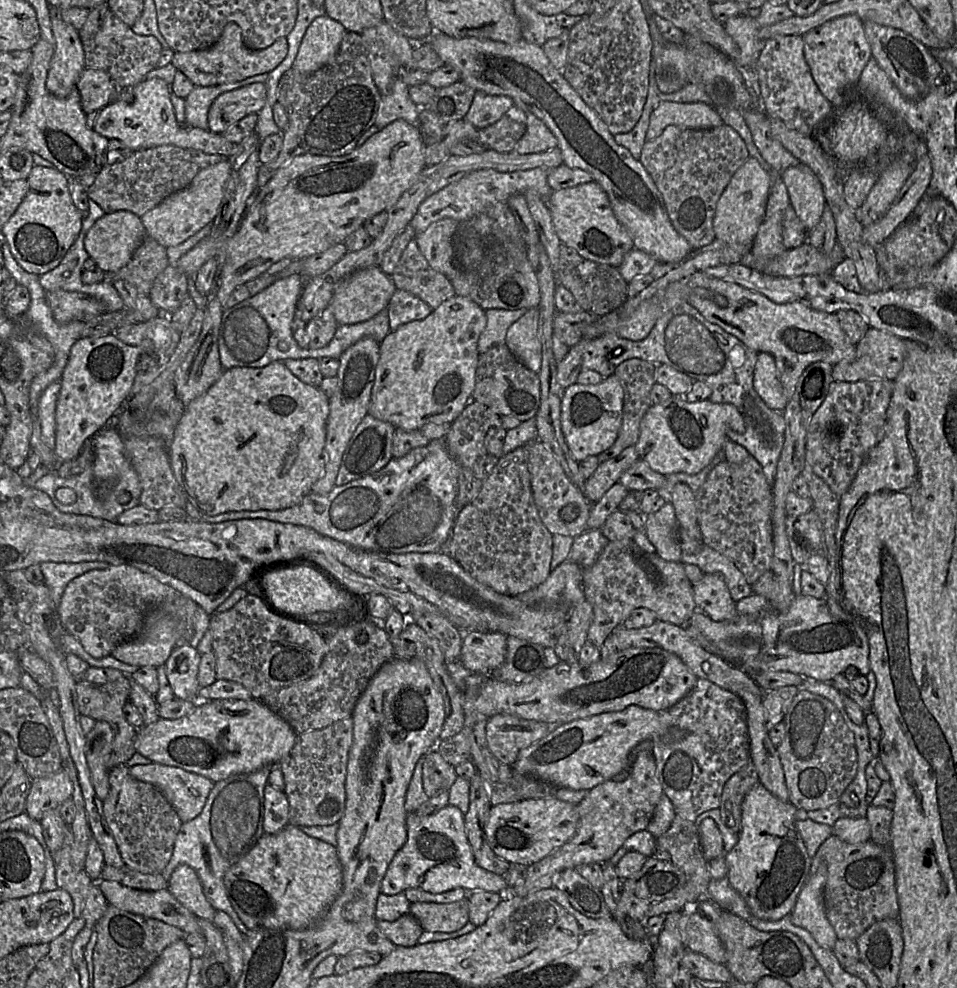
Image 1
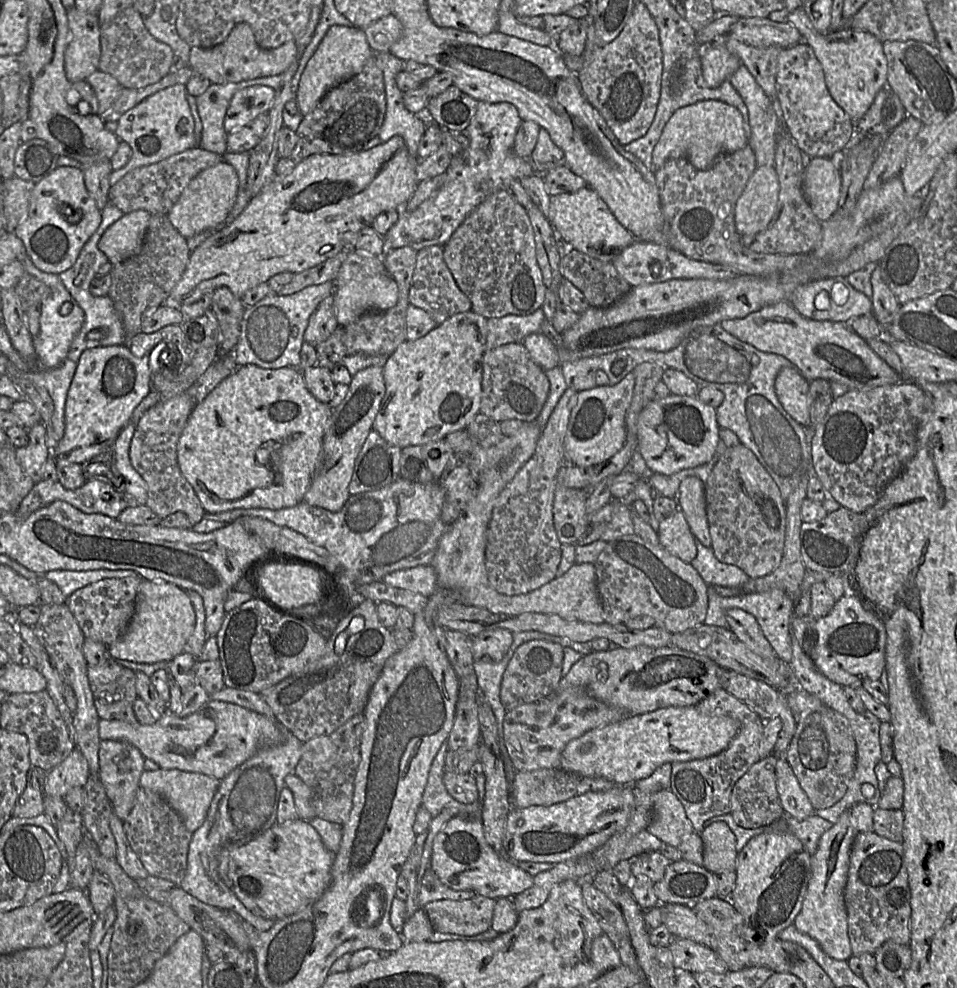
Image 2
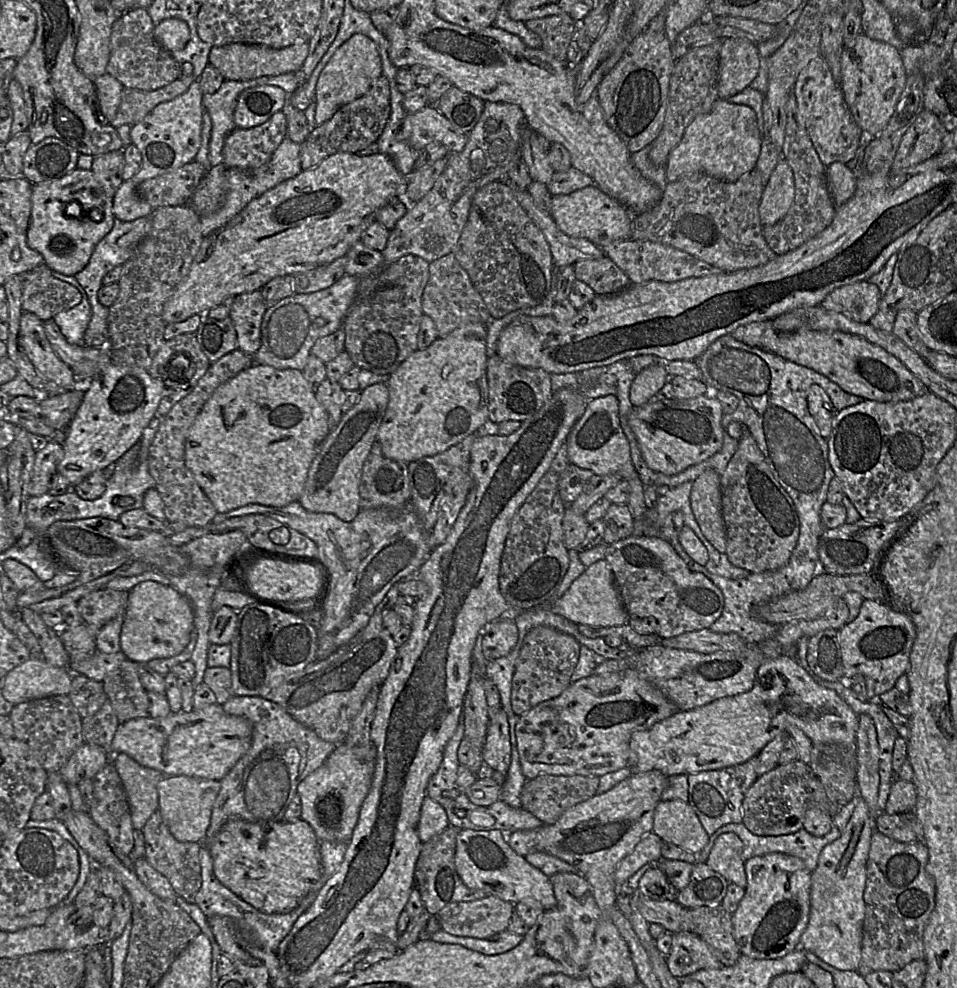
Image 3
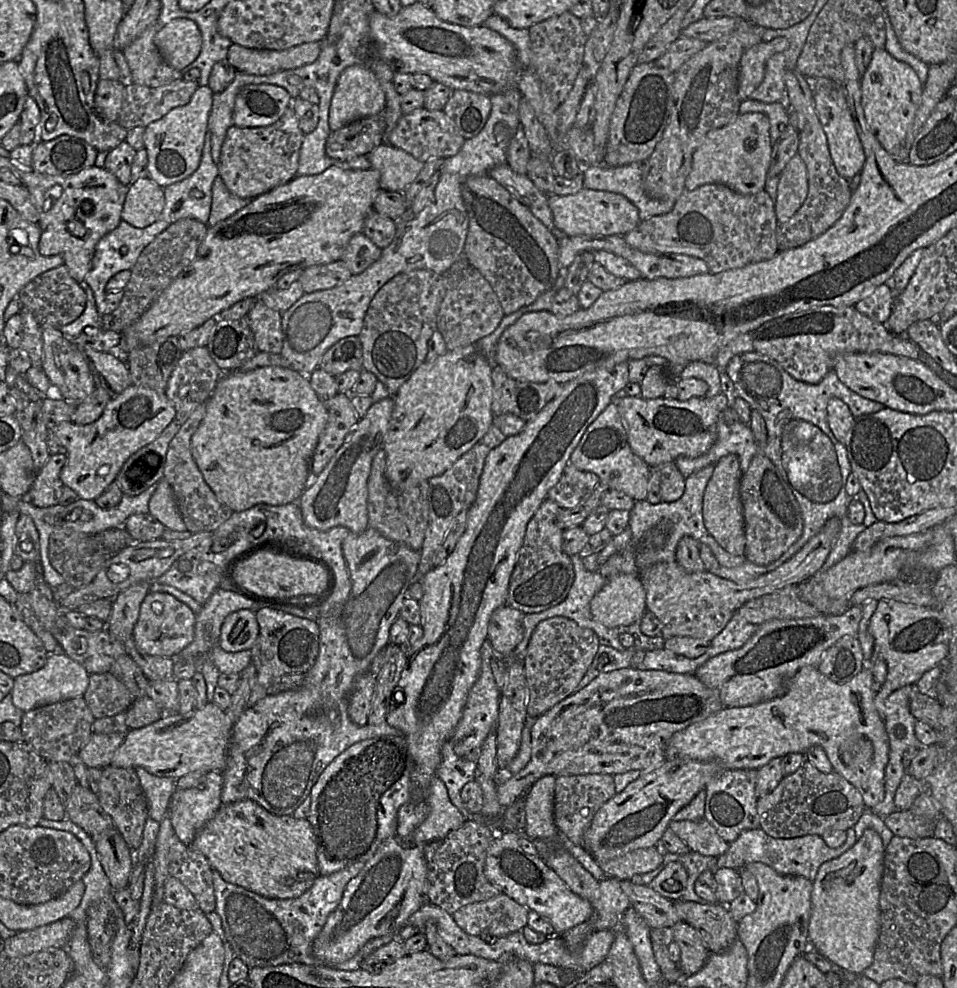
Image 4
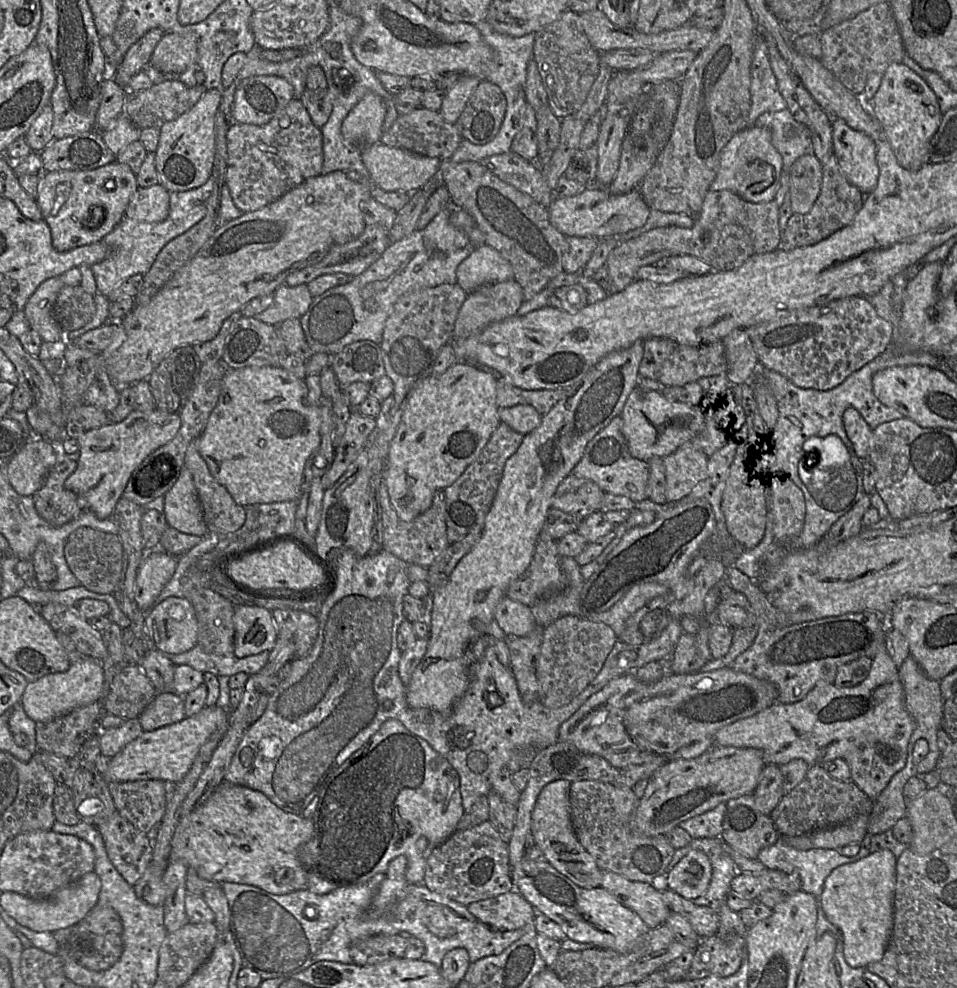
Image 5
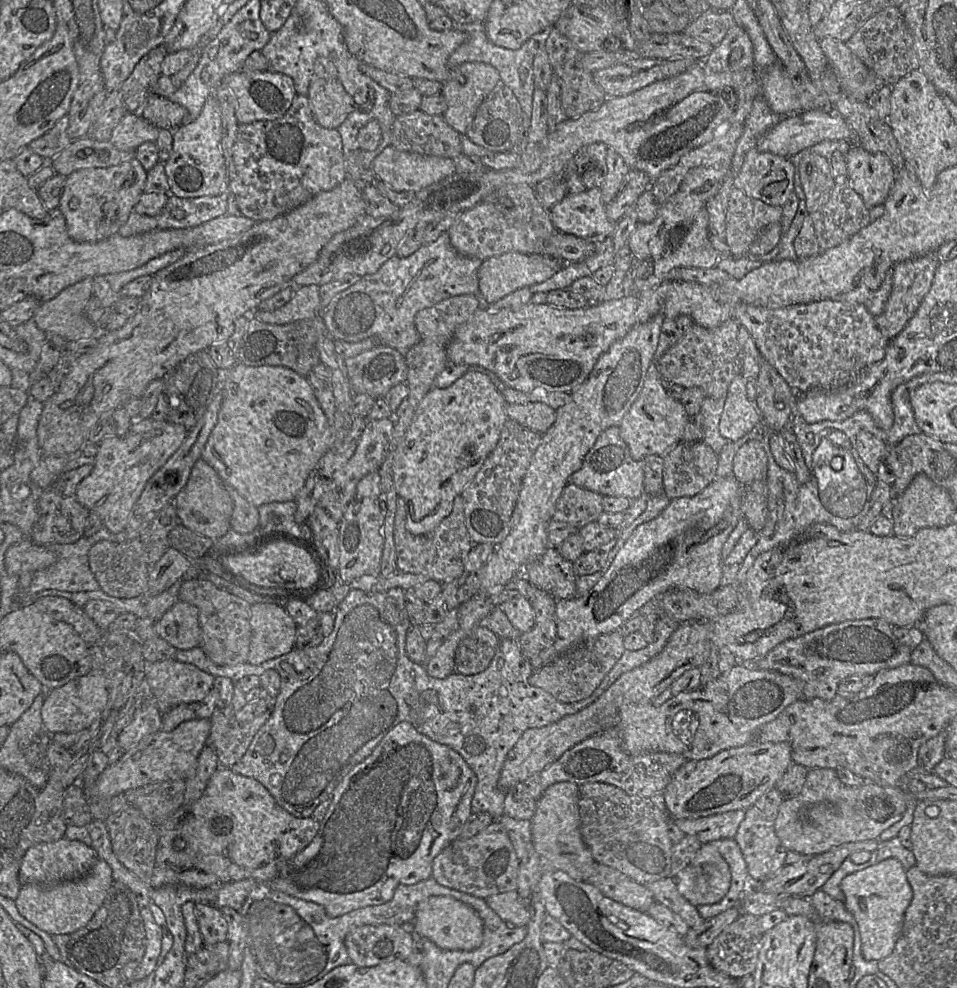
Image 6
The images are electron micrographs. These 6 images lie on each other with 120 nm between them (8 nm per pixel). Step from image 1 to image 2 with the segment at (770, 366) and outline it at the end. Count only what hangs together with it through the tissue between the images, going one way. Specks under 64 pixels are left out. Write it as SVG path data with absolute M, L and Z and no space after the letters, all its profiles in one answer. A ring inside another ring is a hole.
M784 367L775 380L775 392L785 411L807 428L810 424L807 394L809 381L795 367Z

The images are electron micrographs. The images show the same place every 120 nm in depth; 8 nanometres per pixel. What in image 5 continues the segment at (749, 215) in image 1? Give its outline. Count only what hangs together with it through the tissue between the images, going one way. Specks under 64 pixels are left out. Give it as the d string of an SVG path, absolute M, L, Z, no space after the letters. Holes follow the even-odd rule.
M813 153L800 156L791 166L789 192L794 214L806 214L821 190L822 163Z

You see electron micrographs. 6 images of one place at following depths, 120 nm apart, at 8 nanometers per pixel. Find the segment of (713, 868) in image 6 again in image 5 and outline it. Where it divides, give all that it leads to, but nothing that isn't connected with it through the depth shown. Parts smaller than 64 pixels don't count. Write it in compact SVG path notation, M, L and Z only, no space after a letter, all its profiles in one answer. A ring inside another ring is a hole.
M692 850L668 872L666 887L687 900L702 896L712 878L711 862L706 854Z

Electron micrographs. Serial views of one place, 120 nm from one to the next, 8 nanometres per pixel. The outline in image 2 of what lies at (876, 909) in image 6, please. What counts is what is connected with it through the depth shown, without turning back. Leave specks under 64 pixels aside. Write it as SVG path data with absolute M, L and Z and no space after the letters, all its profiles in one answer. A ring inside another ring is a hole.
M849 811L821 837L816 853L811 857L812 873L800 913L794 920L798 931L815 939L822 950L836 960L847 961L852 955L848 936L844 890L847 883L850 852L859 832L852 825Z

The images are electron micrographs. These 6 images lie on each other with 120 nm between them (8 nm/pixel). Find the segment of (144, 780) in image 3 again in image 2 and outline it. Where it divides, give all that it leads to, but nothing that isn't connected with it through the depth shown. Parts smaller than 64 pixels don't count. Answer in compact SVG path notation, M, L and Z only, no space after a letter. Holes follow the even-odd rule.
M101 740L98 756L98 776L111 802L113 814L123 822L133 807L136 792L140 787L139 780L145 770L145 757L134 746L118 740Z

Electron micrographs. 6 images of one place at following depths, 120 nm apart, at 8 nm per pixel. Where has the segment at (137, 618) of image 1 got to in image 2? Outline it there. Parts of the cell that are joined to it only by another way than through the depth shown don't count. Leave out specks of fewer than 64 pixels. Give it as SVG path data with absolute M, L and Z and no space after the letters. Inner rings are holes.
M106 578L86 585L67 597L66 606L74 615L86 639L102 642L109 646L127 628L135 611L138 587L142 578Z

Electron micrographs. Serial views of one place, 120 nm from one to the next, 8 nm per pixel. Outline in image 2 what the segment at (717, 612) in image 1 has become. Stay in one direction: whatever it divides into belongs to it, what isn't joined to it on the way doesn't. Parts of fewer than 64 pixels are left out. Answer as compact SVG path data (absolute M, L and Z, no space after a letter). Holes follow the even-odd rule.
M731 608L726 611L726 620L727 627L755 654L763 658L778 657L753 615Z

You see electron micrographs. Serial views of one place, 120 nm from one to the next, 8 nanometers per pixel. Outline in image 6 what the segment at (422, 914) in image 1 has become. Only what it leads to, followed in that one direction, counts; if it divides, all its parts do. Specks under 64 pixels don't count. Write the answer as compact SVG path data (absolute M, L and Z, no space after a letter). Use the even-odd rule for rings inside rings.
M516 890L491 895L484 900L509 926L527 926L530 912Z

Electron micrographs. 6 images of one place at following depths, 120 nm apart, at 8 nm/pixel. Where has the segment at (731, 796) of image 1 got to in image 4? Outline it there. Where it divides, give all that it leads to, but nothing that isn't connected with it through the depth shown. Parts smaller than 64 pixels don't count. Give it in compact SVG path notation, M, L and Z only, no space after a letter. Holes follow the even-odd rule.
M807 760L796 772L784 776L772 792L757 799L760 829L774 838L822 836L836 830L847 831L866 809L860 792L842 775L835 771L823 773Z

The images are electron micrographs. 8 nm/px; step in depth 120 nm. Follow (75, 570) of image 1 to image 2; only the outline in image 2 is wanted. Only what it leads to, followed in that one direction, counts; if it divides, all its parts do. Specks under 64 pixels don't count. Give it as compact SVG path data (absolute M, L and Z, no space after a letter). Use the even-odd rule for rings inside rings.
M51 570L44 574L46 578L55 583L61 592L68 597L76 590L106 578L124 578L129 576L137 576L131 570Z

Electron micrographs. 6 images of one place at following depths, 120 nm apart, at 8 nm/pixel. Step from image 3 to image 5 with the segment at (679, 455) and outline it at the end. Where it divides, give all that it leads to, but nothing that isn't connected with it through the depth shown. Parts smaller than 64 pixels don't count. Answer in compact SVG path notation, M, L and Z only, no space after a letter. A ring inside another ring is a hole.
M638 387L629 394L620 416L623 422L622 432L630 454L646 462L652 458L664 458L684 443L691 442L704 426L699 405L669 401L660 390L642 390Z

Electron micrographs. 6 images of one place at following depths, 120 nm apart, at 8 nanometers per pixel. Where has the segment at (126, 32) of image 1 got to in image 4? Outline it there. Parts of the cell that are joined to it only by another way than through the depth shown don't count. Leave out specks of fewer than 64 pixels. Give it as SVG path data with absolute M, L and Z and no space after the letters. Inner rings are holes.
M158 25L148 27L135 41L122 50L130 69L128 82L159 87L182 79L182 71L166 63L155 45Z

